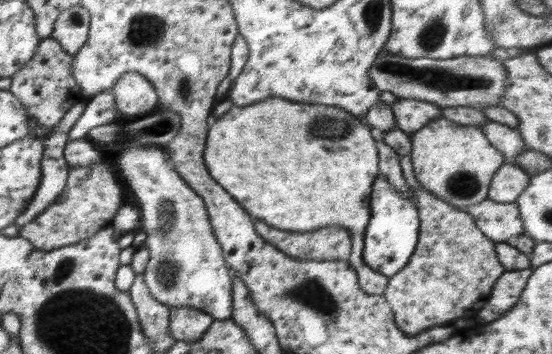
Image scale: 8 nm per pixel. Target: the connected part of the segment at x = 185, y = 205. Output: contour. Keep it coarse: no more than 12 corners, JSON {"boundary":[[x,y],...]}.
{"boundary":[[119,145],[165,307],[232,320],[232,271],[166,146]]}

